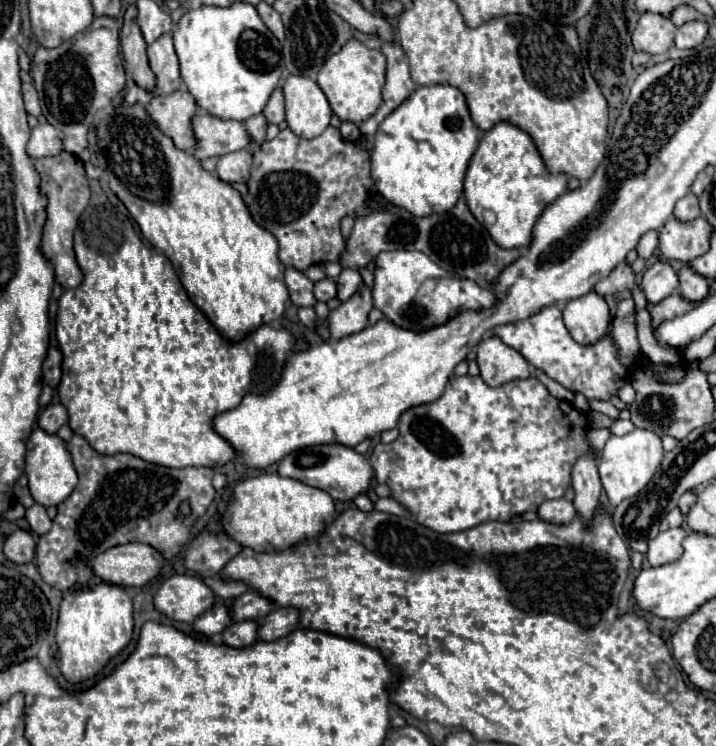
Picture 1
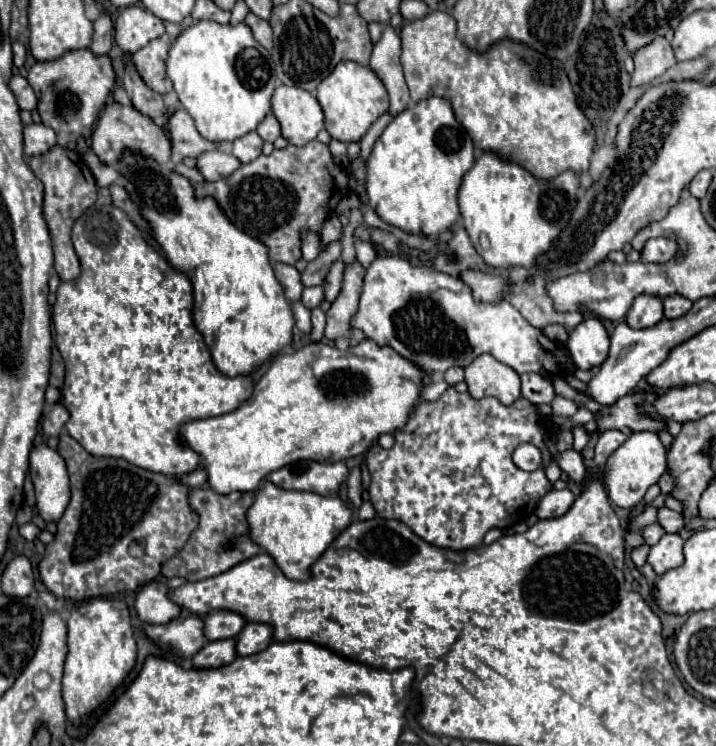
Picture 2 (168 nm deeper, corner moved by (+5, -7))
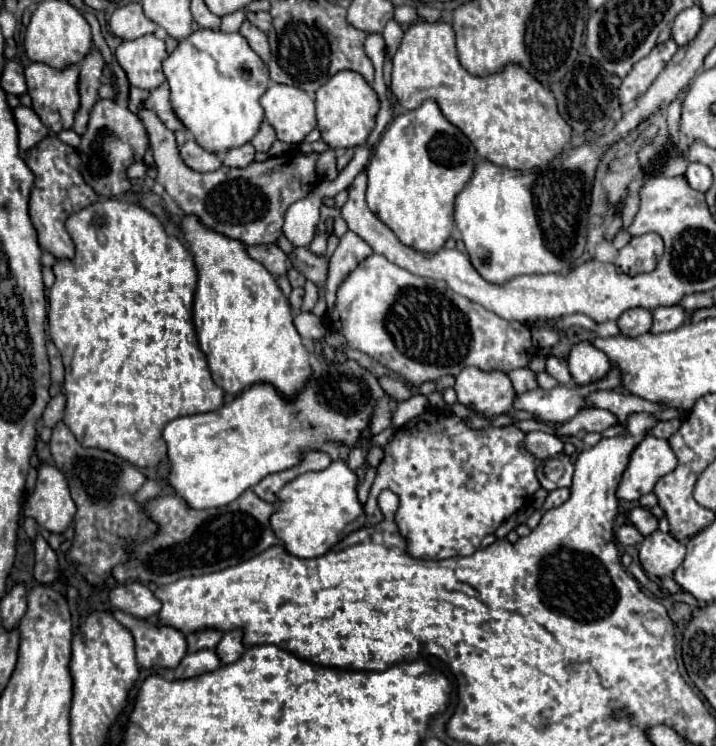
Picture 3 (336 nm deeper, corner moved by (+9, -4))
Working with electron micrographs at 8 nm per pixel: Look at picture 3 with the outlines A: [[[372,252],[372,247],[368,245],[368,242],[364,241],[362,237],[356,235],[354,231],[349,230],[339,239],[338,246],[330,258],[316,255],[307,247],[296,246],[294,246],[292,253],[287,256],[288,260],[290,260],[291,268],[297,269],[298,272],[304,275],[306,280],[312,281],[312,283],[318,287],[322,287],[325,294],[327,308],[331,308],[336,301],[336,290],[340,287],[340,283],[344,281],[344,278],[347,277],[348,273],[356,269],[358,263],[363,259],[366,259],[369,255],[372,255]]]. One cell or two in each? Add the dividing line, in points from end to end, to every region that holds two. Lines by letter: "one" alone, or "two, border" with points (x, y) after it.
A: two, border (327, 258), (327, 270), (322, 287)

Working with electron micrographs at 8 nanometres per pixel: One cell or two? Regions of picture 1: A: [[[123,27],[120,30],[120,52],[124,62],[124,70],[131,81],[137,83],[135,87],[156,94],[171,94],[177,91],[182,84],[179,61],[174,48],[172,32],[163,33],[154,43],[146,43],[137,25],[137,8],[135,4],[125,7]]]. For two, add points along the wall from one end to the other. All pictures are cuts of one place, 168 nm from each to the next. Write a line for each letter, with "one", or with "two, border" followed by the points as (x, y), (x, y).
A: two, border (148, 44), (146, 46), (148, 65), (155, 78), (156, 91)

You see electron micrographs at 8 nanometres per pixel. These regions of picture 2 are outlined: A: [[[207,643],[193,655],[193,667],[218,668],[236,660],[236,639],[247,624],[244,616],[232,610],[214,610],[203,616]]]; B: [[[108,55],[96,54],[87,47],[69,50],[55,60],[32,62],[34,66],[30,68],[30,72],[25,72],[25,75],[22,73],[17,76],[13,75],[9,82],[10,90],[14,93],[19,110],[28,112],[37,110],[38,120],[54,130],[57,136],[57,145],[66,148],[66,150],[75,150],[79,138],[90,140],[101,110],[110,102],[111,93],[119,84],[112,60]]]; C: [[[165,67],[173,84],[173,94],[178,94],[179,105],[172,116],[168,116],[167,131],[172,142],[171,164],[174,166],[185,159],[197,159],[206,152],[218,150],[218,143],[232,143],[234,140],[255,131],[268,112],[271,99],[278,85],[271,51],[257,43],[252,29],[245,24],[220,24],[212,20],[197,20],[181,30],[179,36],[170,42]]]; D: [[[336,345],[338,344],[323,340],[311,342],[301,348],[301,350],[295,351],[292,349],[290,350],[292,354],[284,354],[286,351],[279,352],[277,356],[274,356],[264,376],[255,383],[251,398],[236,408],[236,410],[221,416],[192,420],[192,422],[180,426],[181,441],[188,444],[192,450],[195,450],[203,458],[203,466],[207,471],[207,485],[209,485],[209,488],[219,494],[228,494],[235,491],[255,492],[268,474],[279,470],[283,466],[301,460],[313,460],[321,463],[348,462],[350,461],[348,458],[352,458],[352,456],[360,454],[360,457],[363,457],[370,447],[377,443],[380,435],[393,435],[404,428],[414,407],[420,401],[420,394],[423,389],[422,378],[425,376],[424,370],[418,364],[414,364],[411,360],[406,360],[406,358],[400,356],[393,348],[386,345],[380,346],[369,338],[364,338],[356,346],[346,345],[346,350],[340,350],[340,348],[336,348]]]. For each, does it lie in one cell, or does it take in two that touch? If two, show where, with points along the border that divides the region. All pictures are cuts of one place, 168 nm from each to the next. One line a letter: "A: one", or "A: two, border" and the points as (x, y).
A: two, border (234, 638), (227, 637), (207, 641)
B: two, border (25, 75), (35, 94), (37, 109)
C: two, border (178, 105), (187, 111), (193, 119), (195, 127), (204, 137), (217, 143)
D: one

